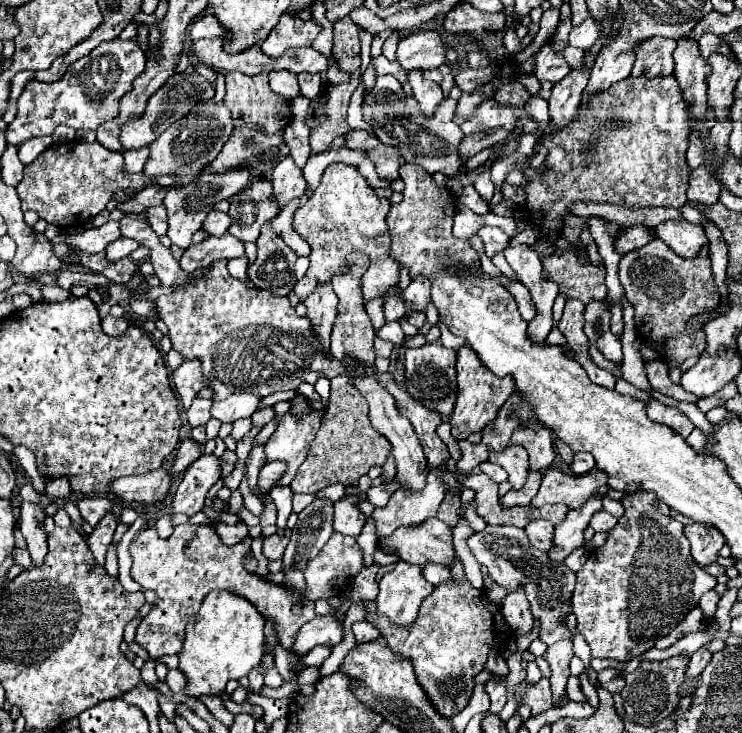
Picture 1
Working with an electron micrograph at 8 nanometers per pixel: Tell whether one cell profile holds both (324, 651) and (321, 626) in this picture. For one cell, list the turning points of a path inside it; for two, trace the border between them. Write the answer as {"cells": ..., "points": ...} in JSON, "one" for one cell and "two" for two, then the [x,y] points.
{"cells":"two","points":[[306,667],[302,662],[302,658],[308,652],[313,650],[313,648],[315,648],[316,646],[320,645],[327,645],[328,647],[331,647]]}

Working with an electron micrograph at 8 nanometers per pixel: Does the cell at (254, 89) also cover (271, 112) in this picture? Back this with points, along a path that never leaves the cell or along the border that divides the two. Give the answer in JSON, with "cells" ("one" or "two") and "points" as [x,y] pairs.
{"cells":"one","points":[[255,98]]}

